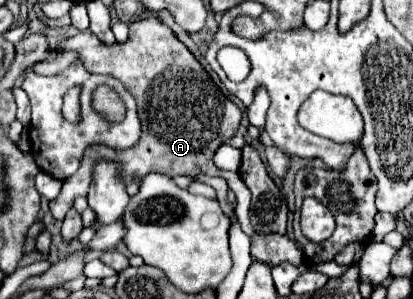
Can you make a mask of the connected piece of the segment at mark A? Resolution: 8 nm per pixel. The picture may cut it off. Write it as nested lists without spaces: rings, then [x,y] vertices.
[[[147,16],[143,20],[129,24],[129,38],[123,44],[101,44],[101,40],[93,36],[93,32],[85,30],[73,38],[63,40],[55,48],[55,52],[75,52],[79,60],[85,64],[85,68],[89,68],[89,72],[111,74],[119,78],[137,100],[139,118],[143,126],[143,136],[139,144],[129,150],[119,152],[107,146],[97,146],[97,148],[93,146],[85,152],[81,168],[63,182],[61,194],[49,204],[55,220],[65,218],[67,210],[73,206],[73,200],[77,196],[87,196],[93,164],[97,164],[97,160],[117,160],[121,168],[125,168],[125,184],[133,180],[139,182],[149,172],[159,172],[169,178],[187,176],[191,180],[195,180],[197,174],[201,172],[207,176],[225,178],[229,188],[235,192],[237,196],[235,210],[243,232],[247,232],[247,236],[251,238],[251,256],[267,264],[279,264],[279,262],[291,262],[293,266],[303,264],[303,252],[293,240],[279,234],[259,234],[253,228],[249,220],[249,202],[251,202],[249,188],[245,188],[243,180],[237,174],[217,170],[217,166],[213,164],[215,150],[235,136],[241,120],[241,110],[229,98],[223,96],[223,92],[205,72],[205,68],[175,36],[175,32],[161,22],[161,18]]]

